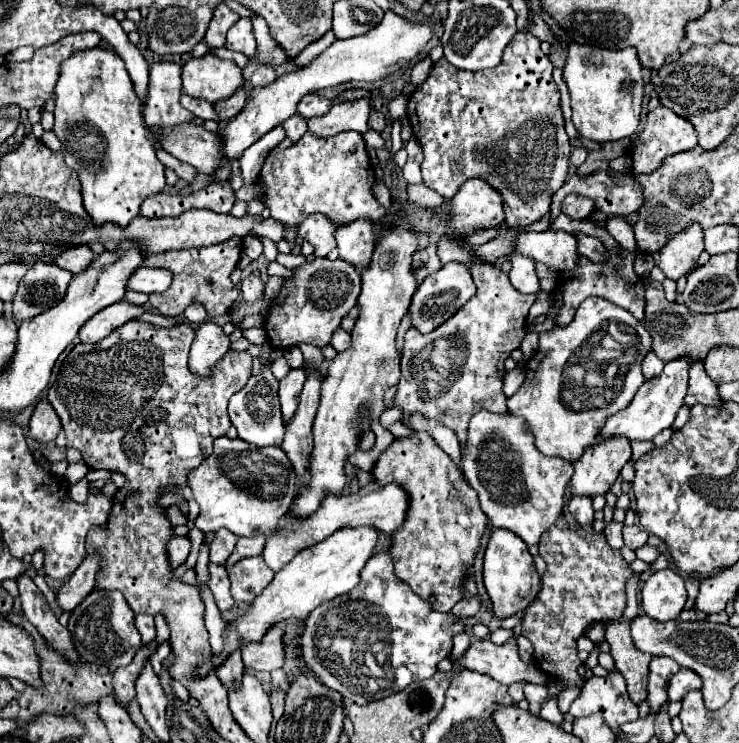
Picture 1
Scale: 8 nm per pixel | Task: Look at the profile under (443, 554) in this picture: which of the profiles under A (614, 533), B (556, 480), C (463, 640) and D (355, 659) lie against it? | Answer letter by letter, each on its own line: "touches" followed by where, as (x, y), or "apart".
A: apart
B: touches (477, 495)
C: apart
D: touches (402, 580)

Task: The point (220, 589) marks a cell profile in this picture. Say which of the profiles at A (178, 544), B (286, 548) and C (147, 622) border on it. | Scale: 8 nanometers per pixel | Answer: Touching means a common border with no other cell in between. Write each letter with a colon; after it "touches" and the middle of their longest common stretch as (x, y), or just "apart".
A: apart
B: apart
C: apart

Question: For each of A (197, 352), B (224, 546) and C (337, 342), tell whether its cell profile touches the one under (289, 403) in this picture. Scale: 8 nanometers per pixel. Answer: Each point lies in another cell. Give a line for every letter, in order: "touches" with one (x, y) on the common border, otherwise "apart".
A: apart
B: apart
C: apart

